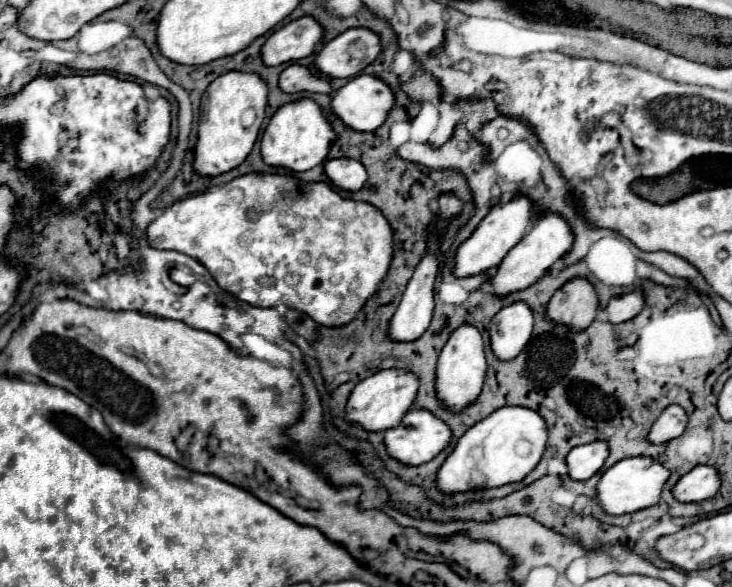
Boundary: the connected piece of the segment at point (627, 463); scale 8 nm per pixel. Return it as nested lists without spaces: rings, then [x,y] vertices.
[[[645,456],[625,458],[603,472],[603,476],[597,484],[599,506],[603,512],[613,514],[613,516],[631,514],[631,512],[649,508],[659,502],[659,494],[661,494],[661,488],[667,478],[669,478],[669,470],[663,468],[661,464],[653,462],[653,458],[645,458]]]

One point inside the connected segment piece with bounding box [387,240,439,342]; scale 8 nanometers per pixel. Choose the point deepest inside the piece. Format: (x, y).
(413, 314)

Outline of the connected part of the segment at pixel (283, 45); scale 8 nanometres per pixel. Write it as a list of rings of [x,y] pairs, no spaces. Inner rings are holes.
[[[309,16],[293,20],[275,30],[261,48],[261,60],[265,66],[279,66],[311,56],[319,46],[323,28]]]

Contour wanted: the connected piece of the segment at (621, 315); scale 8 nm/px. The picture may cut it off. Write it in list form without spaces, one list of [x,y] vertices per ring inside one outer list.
[[[629,292],[623,296],[615,296],[609,300],[605,308],[605,320],[611,324],[621,324],[635,318],[643,308],[643,294]]]

